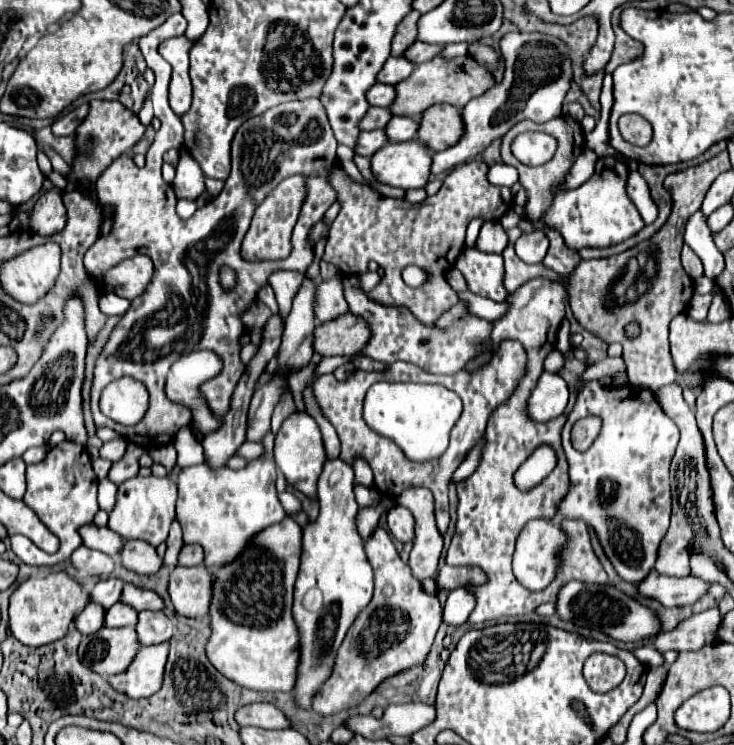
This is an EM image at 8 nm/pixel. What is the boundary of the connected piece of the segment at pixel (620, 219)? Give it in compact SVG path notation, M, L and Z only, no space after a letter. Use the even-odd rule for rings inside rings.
M605 163L601 169L595 171L595 175L585 181L575 191L561 193L553 199L549 211L545 217L541 217L541 223L545 227L551 227L553 231L559 231L559 235L565 239L565 245L569 249L583 249L583 247L611 247L627 241L635 233L643 229L643 219L629 199L625 185L627 185L627 167L621 163L621 171L617 167L607 167Z

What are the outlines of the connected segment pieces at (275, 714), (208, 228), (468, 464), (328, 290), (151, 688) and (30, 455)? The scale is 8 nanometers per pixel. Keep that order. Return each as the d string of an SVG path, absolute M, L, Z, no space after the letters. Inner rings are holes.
M249 703L237 709L235 719L241 727L253 725L263 729L287 729L289 721L285 715L271 703Z
M175 13L163 25L159 25L159 29L153 29L151 33L139 39L139 47L143 51L147 67L155 71L155 85L151 91L155 101L155 117L159 117L161 129L157 131L151 149L147 151L147 165L143 169L139 169L129 155L121 155L97 179L95 193L99 201L115 207L113 229L109 235L97 239L93 247L89 247L89 251L85 253L85 269L94 277L108 271L115 261L133 257L135 253L145 253L155 263L155 273L149 287L143 295L131 301L131 307L121 317L121 321L109 335L105 347L97 355L91 383L91 413L95 425L111 427L119 435L127 437L127 441L139 445L167 445L181 427L191 427L191 409L187 405L171 401L165 395L165 379L171 365L191 351L209 349L221 357L221 373L205 381L199 387L199 391L207 399L209 411L213 411L219 417L223 417L229 411L229 397L245 369L245 365L239 359L239 337L243 333L239 313L245 311L245 307L255 299L257 291L263 285L267 285L267 277L273 271L307 271L307 267L315 261L315 249L313 243L309 243L309 231L313 229L313 223L317 223L317 219L323 219L325 211L337 199L333 187L327 183L327 169L337 163L337 139L333 139L333 131L329 127L321 101L297 99L271 107L263 115L245 121L231 141L231 175L225 181L221 195L211 199L205 207L201 207L199 213L195 213L191 219L183 221L177 217L177 197L173 193L173 187L165 183L161 177L161 163L163 153L167 149L183 145L183 125L181 119L167 105L171 65L165 59L161 59L161 55L157 53L157 45L169 37L183 35L185 27L185 17L181 13ZM297 173L305 175L307 179L307 195L301 205L297 225L293 229L291 255L281 261L265 259L265 263L249 263L247 259L241 259L241 239L245 237L245 231L249 231L253 211L265 199L265 195L277 187L281 179ZM221 265L229 265L237 273L237 285L233 291L223 291L219 285L217 273ZM123 375L131 375L143 381L151 393L147 417L143 417L143 423L137 423L135 427L123 427L119 423L113 423L99 411L99 395L103 387Z
M483 441L465 457L465 461L457 467L457 471L455 471L455 483L459 483L459 481L463 481L463 479L467 479L475 469L477 469L477 465L479 465L479 453L481 453L481 447L483 447Z
M339 277L319 283L315 297L315 315L321 323L331 321L347 311L347 301L343 299L343 289Z
M169 643L139 647L137 659L133 659L129 669L123 671L121 675L109 677L109 685L115 691L121 691L133 699L151 697L161 687L167 649L169 649Z
M47 444L41 445L39 447L29 448L22 455L22 458L26 465L35 464L42 461L46 457L49 449L50 448Z

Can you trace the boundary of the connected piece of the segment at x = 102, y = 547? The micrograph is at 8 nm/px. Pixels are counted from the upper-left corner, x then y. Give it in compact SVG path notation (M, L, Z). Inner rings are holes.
M89 523L89 525L81 527L79 535L81 535L85 547L107 553L111 557L117 557L121 547L123 547L123 541L117 533L113 533L109 527L97 527L95 523Z

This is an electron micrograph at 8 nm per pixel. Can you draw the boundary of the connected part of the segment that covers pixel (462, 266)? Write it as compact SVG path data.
M463 249L457 269L465 275L469 291L487 299L505 301L507 291L503 287L503 257L497 253L481 253L477 249Z

